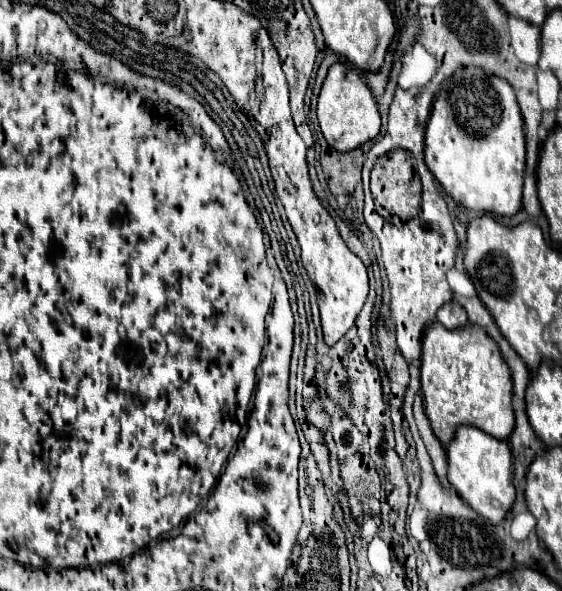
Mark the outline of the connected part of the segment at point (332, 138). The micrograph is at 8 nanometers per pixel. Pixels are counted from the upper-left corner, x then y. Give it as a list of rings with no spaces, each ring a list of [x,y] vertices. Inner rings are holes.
[[[343,63],[331,65],[331,69],[325,77],[325,83],[319,93],[317,117],[319,117],[319,125],[321,125],[321,131],[323,131],[329,147],[333,147],[337,151],[357,149],[359,145],[375,139],[379,135],[379,127],[381,127],[379,109],[377,109],[377,103],[369,91],[367,83],[359,75],[359,71],[349,69]]]

